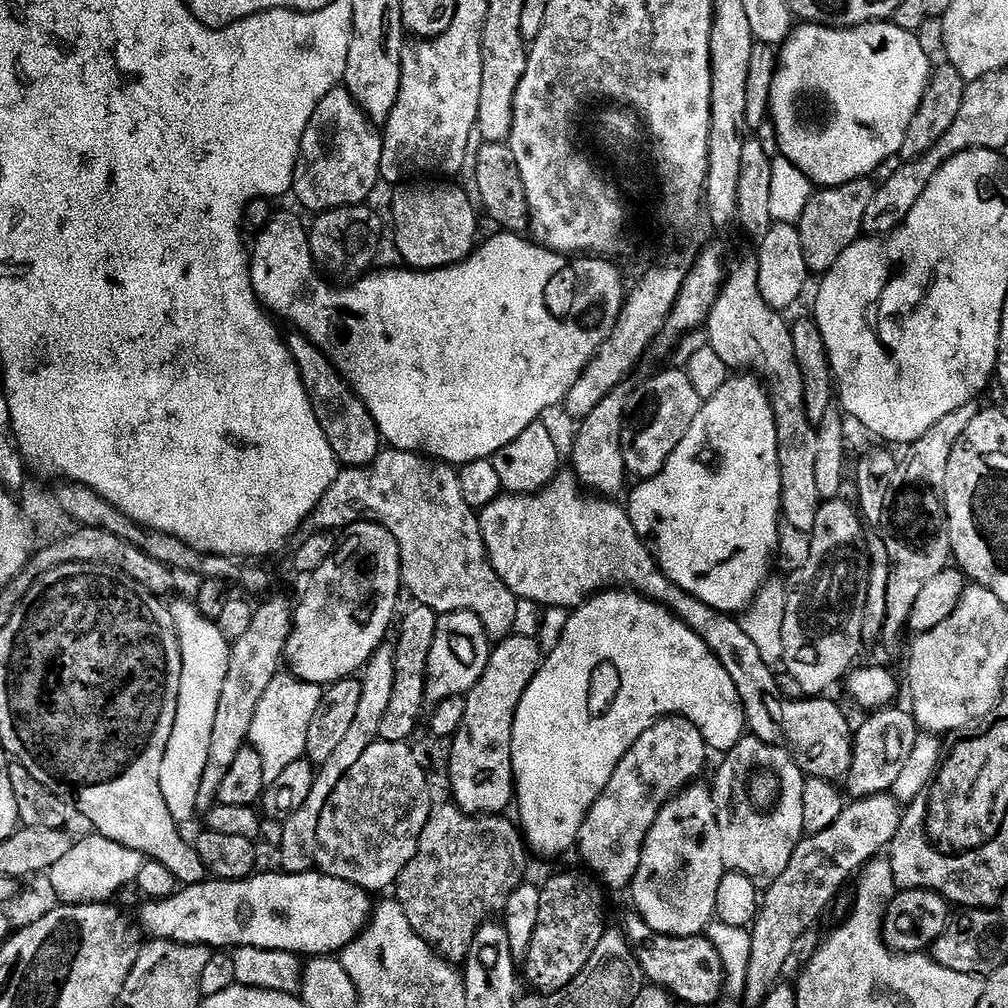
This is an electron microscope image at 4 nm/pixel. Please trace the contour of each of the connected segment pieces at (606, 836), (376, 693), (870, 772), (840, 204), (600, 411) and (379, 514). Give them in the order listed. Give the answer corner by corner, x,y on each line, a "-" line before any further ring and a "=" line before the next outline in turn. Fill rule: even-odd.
677,714
659,720
622,758
610,782
588,811
580,831
578,853
612,888
627,889
640,865
648,831
658,814
704,768
710,757
700,728
687,715
=
385,642
380,645
368,660
363,669
361,678
362,697
358,702
357,715
345,740
334,750
330,758
324,760
317,771
314,786
311,787
310,795
301,809
296,810
284,823
284,833
281,852
281,869
288,873
304,873
313,871
317,867
320,847
318,846
318,823
330,794
334,792
338,782
354,768
355,763
362,758
366,750
370,748
380,737
382,718
386,716
387,707
390,706
391,695
396,681
396,649
395,645
-
321,768
321,769
320,769
=
889,706
873,711
872,716
861,728
854,732
852,761
846,777
847,795
852,798
883,796
891,793
892,787
901,777
902,770
908,765
910,754
914,751
918,735
916,720
911,711
904,712
897,706
=
871,179
846,182
837,188
820,188
813,191
810,202
806,202
806,210
802,210
802,218
798,221
802,238
802,254
806,258
809,273
823,274
842,258
842,250
846,250
861,239
864,232
866,210
870,210
870,202
874,202
877,185
=
621,386
612,392
590,414
579,421
576,441
572,444
571,471
589,493
600,498
616,498
624,488
624,455
622,454
622,434
624,417
630,395
627,387
=
389,447
387,450
381,450
378,455
376,455
376,460
373,464
366,464
362,468
345,467
336,475
336,481
334,481
330,490
322,497
315,510
313,510
310,517
310,524
313,524
311,527
315,529
315,531
326,532
329,530
337,530
336,528
347,530
354,524
362,524
365,522
381,524
386,530
390,530
390,534
394,534
394,538
400,547
400,578
407,595
409,592
409,594
413,596
413,601
415,601
416,604
425,604
426,607
434,609
438,614
446,612
469,612
470,614
474,614
482,622
482,626
488,632
489,637
496,642
513,635
515,628
512,627
516,624
516,615
519,614
519,606
521,607
521,605
518,603
518,598
506,586
506,582
502,582
502,578
498,578
498,574
490,562
484,535
480,529
480,517
477,509
468,505
466,498
462,498
460,474
453,465
446,464
443,460
433,460
418,452
403,452
401,448

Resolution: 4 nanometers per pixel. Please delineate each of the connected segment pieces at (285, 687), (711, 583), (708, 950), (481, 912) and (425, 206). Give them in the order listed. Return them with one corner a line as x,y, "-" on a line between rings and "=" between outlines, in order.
291,674
276,676
266,689
266,694
262,694
262,702
258,704
258,714
254,714
254,726
250,726
248,739
262,758
265,781
277,780
286,766
307,753
306,738
310,734
310,722
314,722
321,695
321,685
308,684
=
736,374
729,378
709,400
701,403
698,418
694,418
690,430
686,430
686,438
682,438
682,442
678,442
678,450
674,450
674,454
670,454
670,458
664,464
664,469
654,478
640,480
637,485
632,492
632,497
626,500
628,517
634,522
634,530
644,539
644,545
655,558
660,571
666,574
666,578
670,578
670,582
674,582
674,586
686,590
691,596
706,602
706,606
719,612
740,614
747,610
756,601
756,595
760,593
760,589
770,579
768,571
772,568
772,555
775,554
776,547
780,544
780,528
782,529
780,514
782,474
778,462
778,430
772,403
768,397
768,389
764,387
763,383
752,374
=
632,914
625,922
622,932
632,945
632,952
644,972
645,981
649,985
664,989
679,1003
681,1000
684,1004
712,1004
725,991
722,958
707,935
667,936
656,932
636,914
=
437,803
420,835
414,858
402,870
394,885
395,899
402,906
410,926
423,940
436,949
436,953
453,966
463,965
468,951
483,924
489,923
495,914
503,913
510,894
525,883
524,871
528,868
529,849
521,829
503,815
477,816
463,812
455,803
=
408,182
393,192
390,228
396,231
396,248
409,269
448,268
462,262
477,247
476,208
456,182

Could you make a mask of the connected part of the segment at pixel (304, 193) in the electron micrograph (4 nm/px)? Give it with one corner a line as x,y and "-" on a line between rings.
341,86
330,90
322,102
318,102
318,110
308,123
306,134
302,138
300,157
296,163
296,173
292,179
291,195
312,214
329,212
332,208
351,208
353,204
364,204
367,196
381,183
380,163
384,153
384,138
379,127
371,124
369,113
358,106
358,102
349,94
347,88

